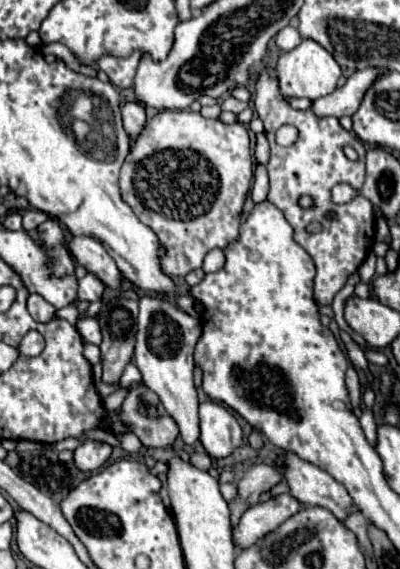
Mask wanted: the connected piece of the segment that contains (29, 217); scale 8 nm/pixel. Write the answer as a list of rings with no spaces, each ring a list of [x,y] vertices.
[[[28,209],[28,211],[24,211],[24,231],[34,231],[40,223],[44,223],[44,221],[48,221],[48,219],[56,219],[56,217],[50,217],[50,215],[44,213],[44,211]]]

